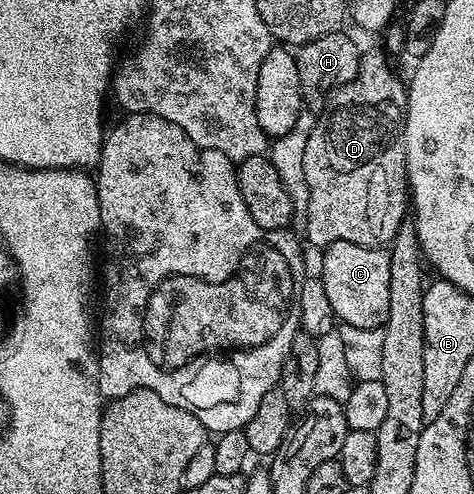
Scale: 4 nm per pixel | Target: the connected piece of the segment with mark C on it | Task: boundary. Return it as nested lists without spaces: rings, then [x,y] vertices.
[[[334,242],[323,251],[323,294],[326,305],[342,325],[378,330],[387,324],[389,316],[389,260],[390,253],[377,246],[362,246],[348,242]]]

